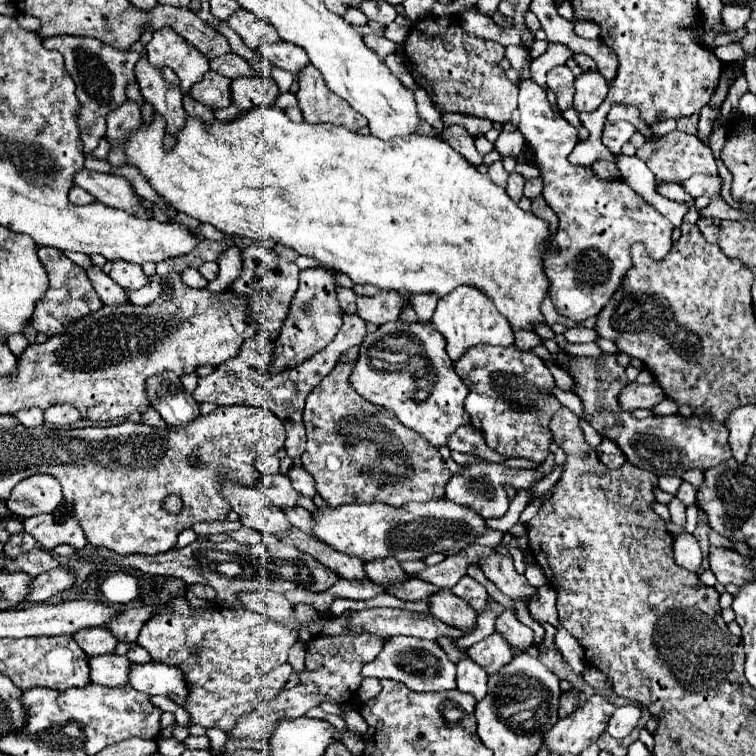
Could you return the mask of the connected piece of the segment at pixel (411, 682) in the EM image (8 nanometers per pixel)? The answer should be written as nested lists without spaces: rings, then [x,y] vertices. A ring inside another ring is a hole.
[[[389,637],[383,651],[365,665],[363,677],[377,677],[377,679],[391,679],[407,685],[411,691],[417,693],[441,693],[449,689],[457,689],[455,685],[455,665],[447,659],[443,649],[435,641],[417,639],[417,637]]]

